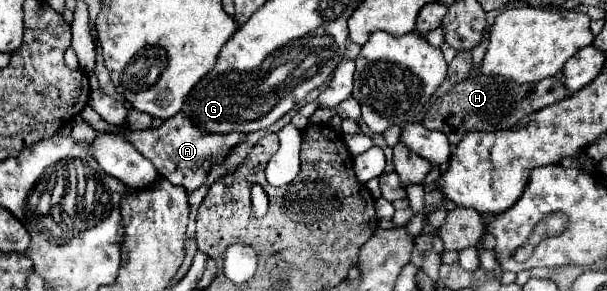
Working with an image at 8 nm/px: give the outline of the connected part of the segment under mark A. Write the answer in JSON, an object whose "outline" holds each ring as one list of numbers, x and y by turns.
{"outline":[[177,113,175,117,163,121,163,125,157,129,133,131,125,125,121,129,121,135,143,157,147,157,165,179,169,179,173,185,183,185,187,191,197,189,205,181,209,167,215,161,221,161,229,153,231,147,235,147,239,141,245,139,245,135,241,135,241,133,213,135,213,133,203,133,201,129,193,129,193,125,183,117,183,113]]}

